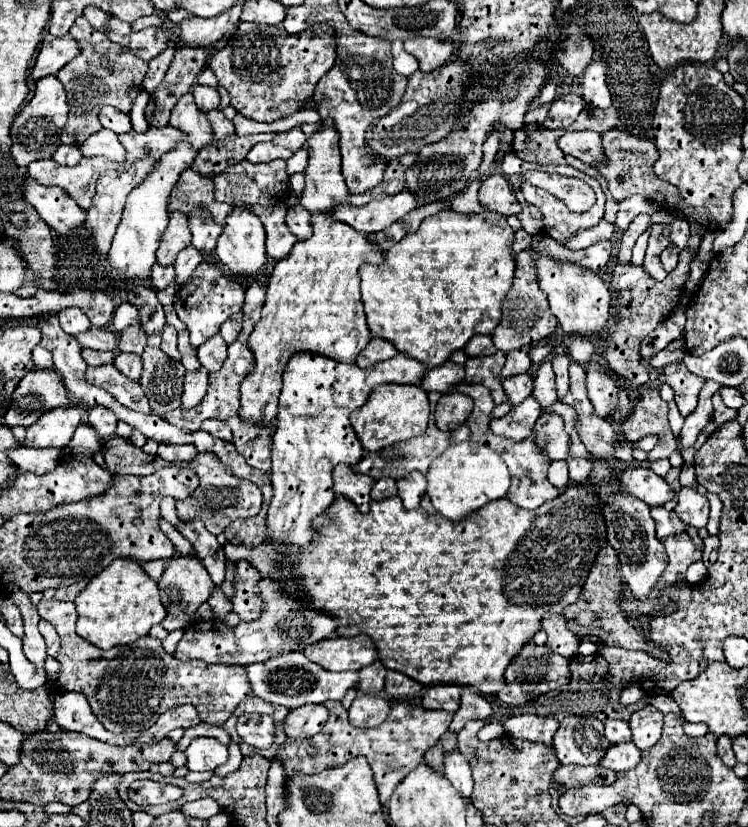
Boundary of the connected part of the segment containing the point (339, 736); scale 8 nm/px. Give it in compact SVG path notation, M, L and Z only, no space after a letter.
M337 700L325 702L329 708L329 720L323 730L311 738L303 740L285 740L281 750L277 750L275 760L281 760L285 774L317 774L331 766L341 766L355 756L365 756L369 766L373 768L375 784L379 790L379 800L385 808L393 788L423 760L427 748L435 746L437 740L447 732L453 714L441 710L425 710L411 704L391 704L391 712L387 720L377 728L355 728L347 720L347 710Z

